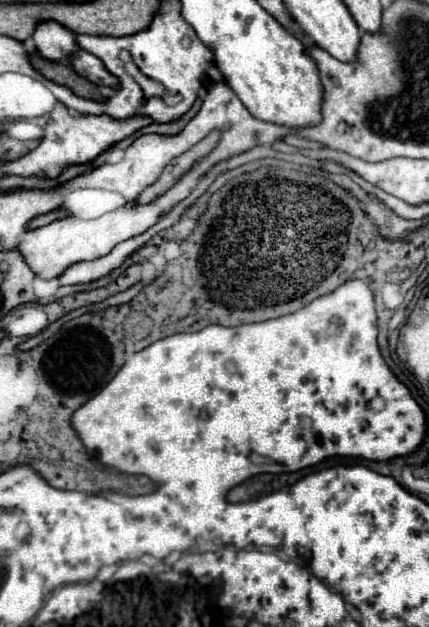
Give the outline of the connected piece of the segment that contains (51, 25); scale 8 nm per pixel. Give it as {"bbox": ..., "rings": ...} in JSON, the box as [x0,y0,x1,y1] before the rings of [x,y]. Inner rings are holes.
{"bbox":[34,22,76,62],"rings":[[[42,22],[34,32],[34,42],[42,58],[52,62],[66,62],[68,54],[76,50],[76,36],[58,22]]]}

